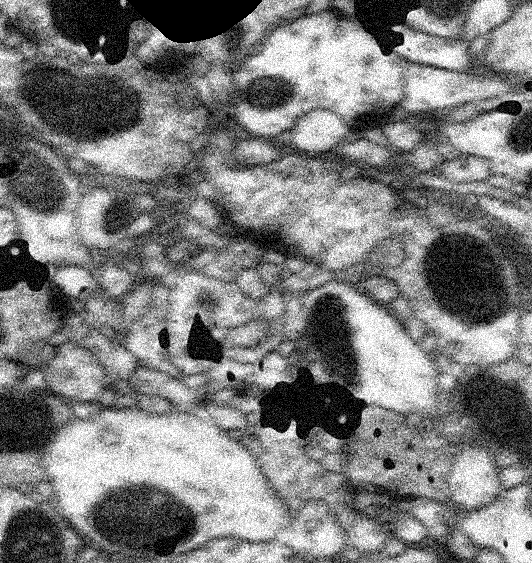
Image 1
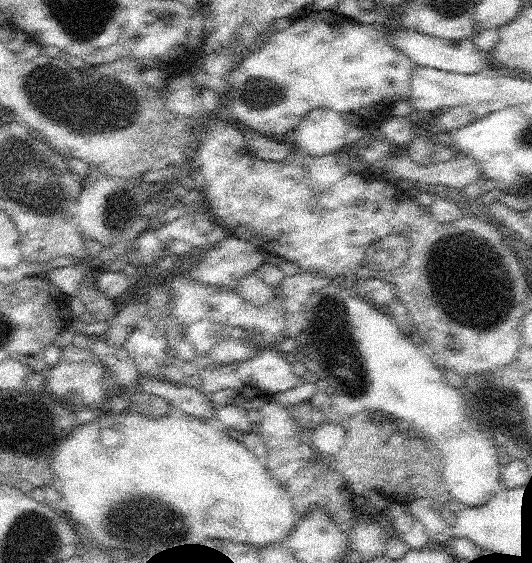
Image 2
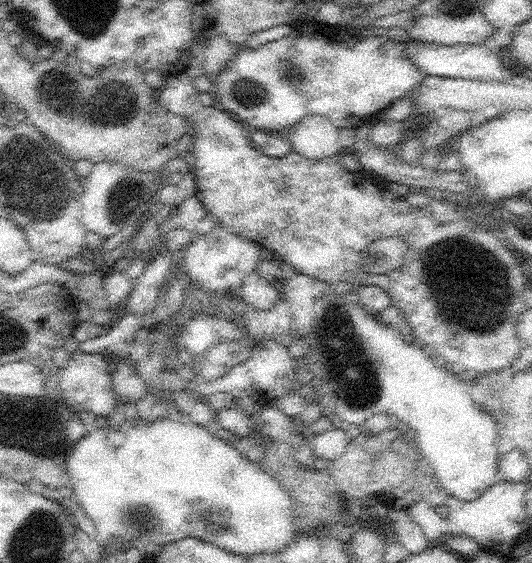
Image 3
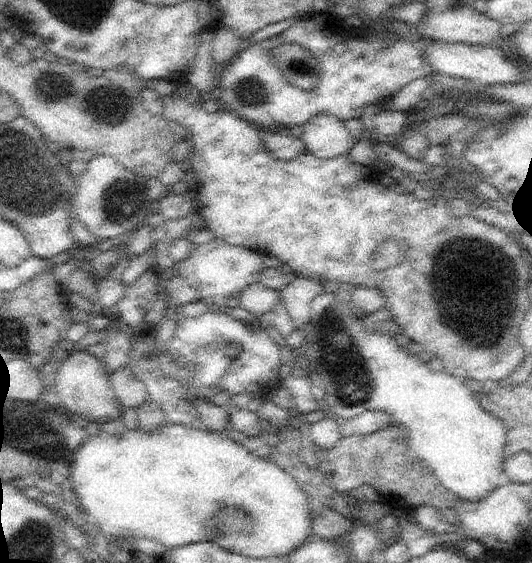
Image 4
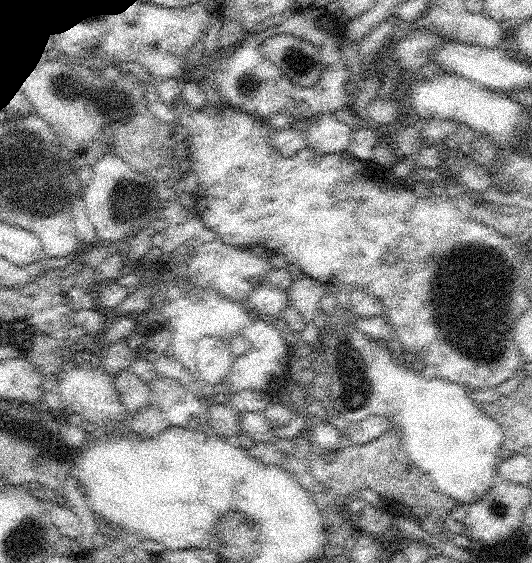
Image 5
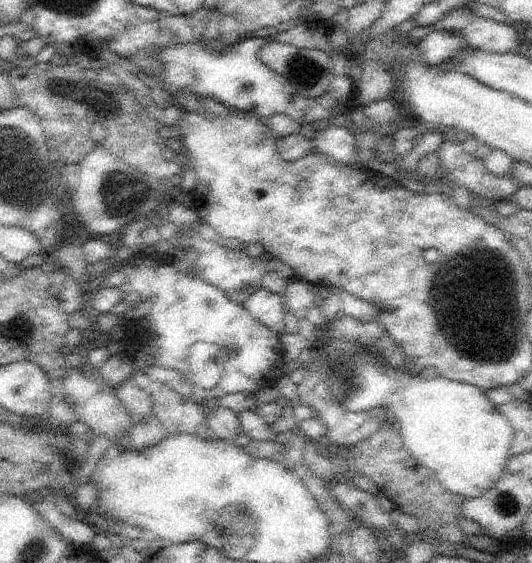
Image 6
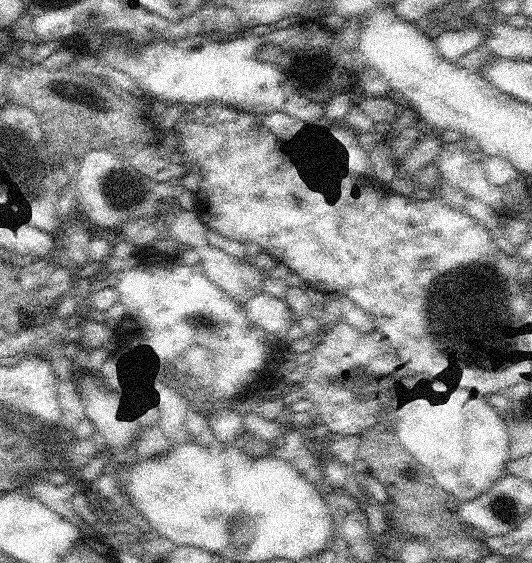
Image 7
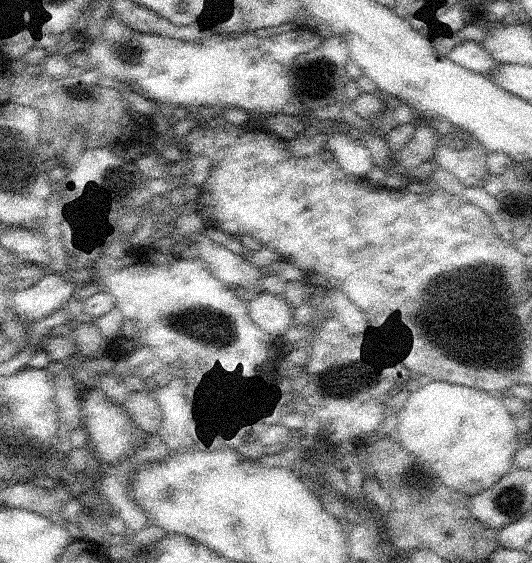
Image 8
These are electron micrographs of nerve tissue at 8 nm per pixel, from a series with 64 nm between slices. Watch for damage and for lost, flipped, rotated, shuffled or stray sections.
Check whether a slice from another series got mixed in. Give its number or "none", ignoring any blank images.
none

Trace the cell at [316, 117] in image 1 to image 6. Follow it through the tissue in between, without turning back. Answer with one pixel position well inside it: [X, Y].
[340, 144]

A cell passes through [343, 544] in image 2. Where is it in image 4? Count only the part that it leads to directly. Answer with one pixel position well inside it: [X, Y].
[320, 560]

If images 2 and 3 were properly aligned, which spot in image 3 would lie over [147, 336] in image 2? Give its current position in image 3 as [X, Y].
[151, 337]

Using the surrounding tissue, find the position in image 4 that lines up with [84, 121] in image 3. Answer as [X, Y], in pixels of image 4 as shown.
[78, 120]

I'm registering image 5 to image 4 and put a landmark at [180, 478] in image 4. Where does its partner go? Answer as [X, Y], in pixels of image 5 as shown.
[181, 481]

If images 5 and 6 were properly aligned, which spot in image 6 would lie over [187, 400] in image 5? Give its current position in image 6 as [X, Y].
[183, 403]

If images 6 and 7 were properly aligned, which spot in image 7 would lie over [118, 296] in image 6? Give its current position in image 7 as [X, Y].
[119, 293]

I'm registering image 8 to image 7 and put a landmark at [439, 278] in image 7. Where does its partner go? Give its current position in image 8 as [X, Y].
[442, 271]

